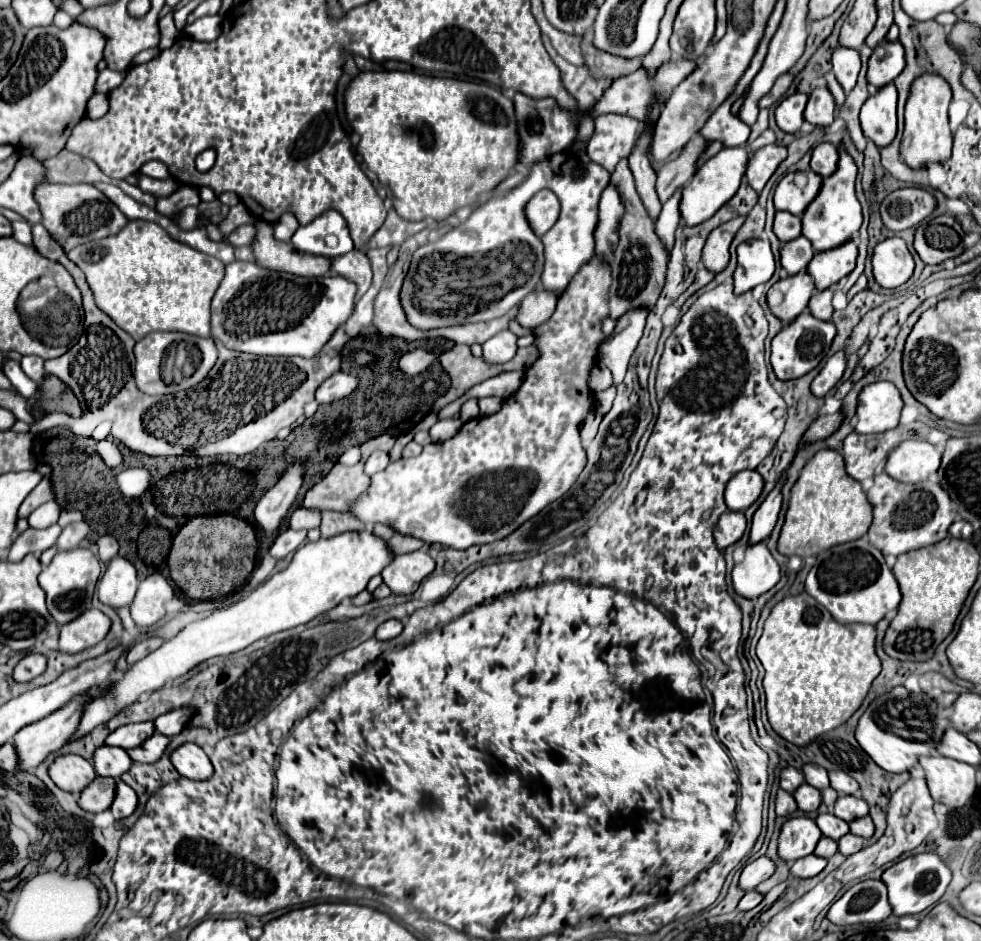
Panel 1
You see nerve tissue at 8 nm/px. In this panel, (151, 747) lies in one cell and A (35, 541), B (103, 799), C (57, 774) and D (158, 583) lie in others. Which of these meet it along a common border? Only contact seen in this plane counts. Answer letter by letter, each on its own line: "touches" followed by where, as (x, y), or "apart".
A: apart
B: apart
C: apart
D: apart

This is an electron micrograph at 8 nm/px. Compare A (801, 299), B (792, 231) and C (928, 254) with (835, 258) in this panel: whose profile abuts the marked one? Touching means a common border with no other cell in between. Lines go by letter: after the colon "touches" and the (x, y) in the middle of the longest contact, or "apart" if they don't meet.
A: touches (812, 279)
B: apart
C: apart

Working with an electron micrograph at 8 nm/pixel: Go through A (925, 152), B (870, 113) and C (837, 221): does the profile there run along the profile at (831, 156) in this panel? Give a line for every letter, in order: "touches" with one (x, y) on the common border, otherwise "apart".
A: apart
B: apart
C: touches (837, 164)

